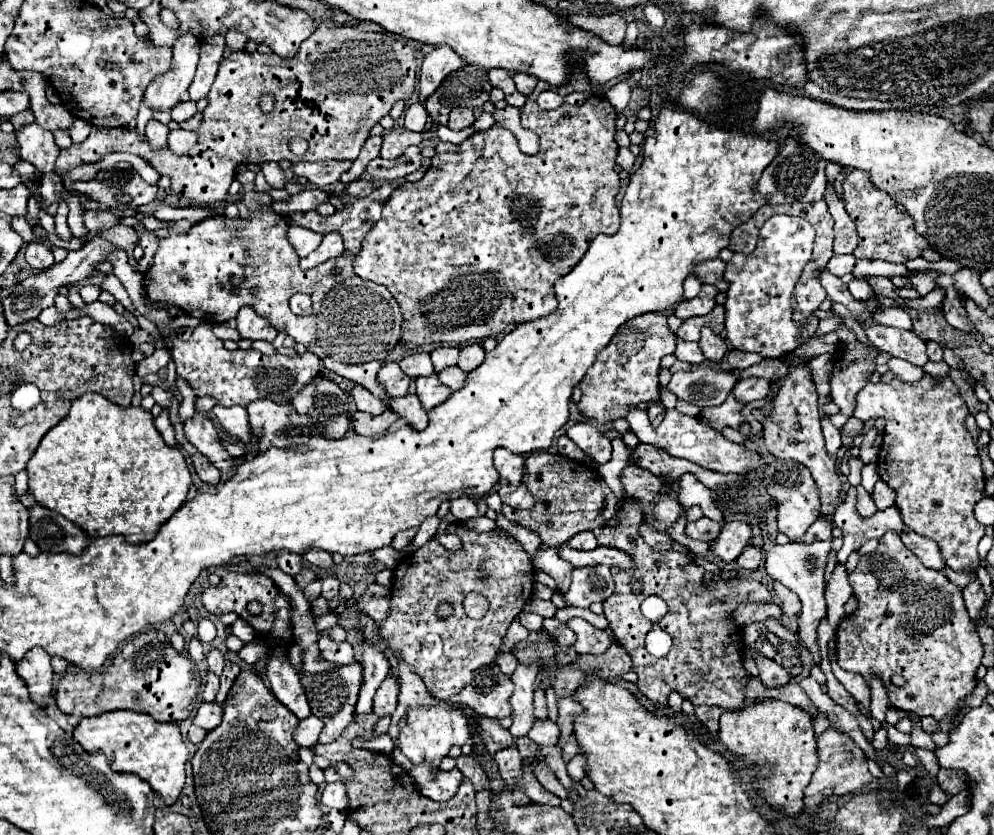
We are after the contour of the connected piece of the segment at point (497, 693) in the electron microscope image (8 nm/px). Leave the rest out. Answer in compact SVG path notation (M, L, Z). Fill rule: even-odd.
M496 664L484 666L474 672L474 680L456 696L446 700L448 704L456 706L468 706L478 716L490 716L490 718L506 718L512 714L510 700L512 696L512 682L508 676L500 672Z

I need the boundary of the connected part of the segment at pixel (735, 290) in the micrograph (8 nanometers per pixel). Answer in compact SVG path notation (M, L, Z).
M772 216L760 230L758 246L750 256L744 254L734 254L732 260L726 266L724 280L730 284L726 290L726 334L730 344L736 350L742 352L758 352L764 358L786 358L790 356L802 342L814 336L814 330L818 326L818 318L810 316L808 324L804 328L796 326L792 322L792 310L790 310L790 298L796 286L796 280L804 268L804 264L812 256L812 244L814 244L814 228L808 224L804 218L796 216Z

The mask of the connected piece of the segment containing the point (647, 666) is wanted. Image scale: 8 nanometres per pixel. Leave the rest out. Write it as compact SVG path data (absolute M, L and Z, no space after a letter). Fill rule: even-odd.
M628 496L618 504L620 510L616 514L616 518L602 526L600 530L596 530L596 538L600 546L610 546L610 548L618 548L622 552L626 552L628 556L632 556L634 568L630 570L622 570L622 568L610 568L614 582L616 582L616 590L614 594L604 602L604 616L608 620L608 626L614 632L616 642L626 650L626 654L632 658L632 670L638 674L638 690L656 706L668 706L668 696L670 692L678 692L682 698L690 700L694 706L718 706L722 710L740 710L746 704L746 684L750 680L750 674L746 672L744 664L742 664L742 654L744 654L744 644L742 644L742 632L740 626L736 626L734 622L734 610L740 604L748 604L748 602L772 602L772 594L770 590L756 580L742 580L742 578L734 578L734 580L718 580L718 582L708 582L704 584L704 568L694 564L688 556L684 556L682 552L658 552L654 548L650 548L644 538L640 536L638 528L644 522L644 516L640 516L640 504L632 504L632 500L628 500ZM632 578L640 578L644 584L644 592L642 594L632 594L630 590L630 580ZM646 596L660 596L666 604L668 604L668 612L664 618L658 620L658 626L668 632L674 640L670 652L664 658L654 658L648 654L646 646L644 646L644 638L652 628L652 622L646 620L640 612L640 604Z

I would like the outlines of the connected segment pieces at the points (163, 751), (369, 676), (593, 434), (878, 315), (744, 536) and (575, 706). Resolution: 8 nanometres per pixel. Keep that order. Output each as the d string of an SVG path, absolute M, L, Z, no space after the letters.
M130 710L104 712L100 716L82 718L74 730L74 740L86 752L102 752L112 770L120 774L136 774L146 780L166 806L172 806L180 796L184 786L184 764L188 760L188 748L182 740L178 724L162 724L152 720L152 716Z
M362 644L362 648L364 648L364 656L362 656L364 680L362 680L360 698L356 704L354 718L372 712L372 698L374 698L378 686L384 682L384 678L388 676L388 670L390 670L386 656L382 652L378 652L372 644Z
M578 422L574 426L568 428L566 436L586 454L592 456L592 460L596 460L598 464L606 464L612 456L612 446L610 440L598 432L598 428L590 422Z
M884 308L884 310L876 310L874 312L874 320L878 324L884 324L884 326L896 326L896 328L904 328L904 330L912 330L912 320L908 316L906 310L902 308Z
M726 522L722 526L722 532L718 534L718 540L710 544L712 554L722 562L734 562L740 552L748 546L752 538L750 526L744 522Z
M560 698L558 700L558 710L560 710L560 718L558 718L558 726L560 726L560 746L566 744L566 738L572 734L572 726L574 726L574 716L582 714L582 706L578 702L574 702L572 698Z

